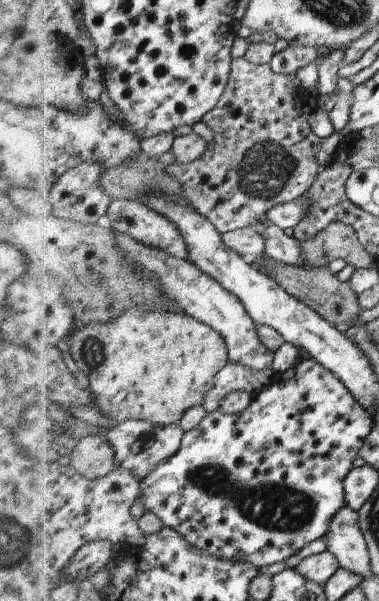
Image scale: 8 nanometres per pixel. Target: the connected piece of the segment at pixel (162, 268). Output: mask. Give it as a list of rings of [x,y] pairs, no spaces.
[[[122,232],[117,233],[117,239],[119,239],[119,247],[125,253],[139,257],[141,270],[149,270],[156,275],[161,295],[177,300],[185,313],[213,326],[226,338],[233,362],[261,371],[274,367],[276,353],[262,342],[262,337],[258,333],[259,325],[250,317],[247,307],[240,298],[237,298],[237,295],[227,290],[191,260],[177,258],[164,250],[144,245],[134,236]]]

